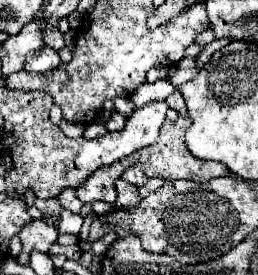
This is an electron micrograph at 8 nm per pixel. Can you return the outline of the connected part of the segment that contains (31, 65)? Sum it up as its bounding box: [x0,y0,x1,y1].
[25,46,61,74]

